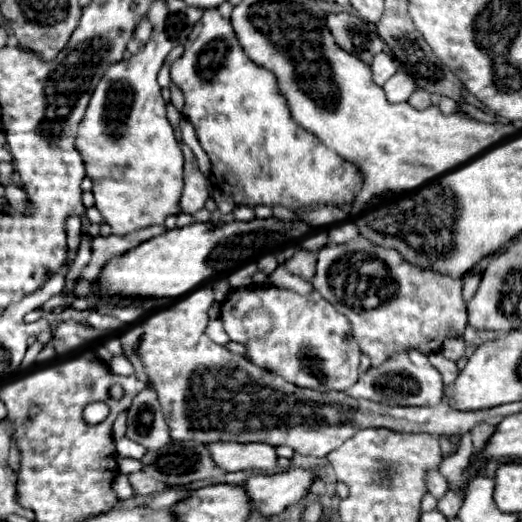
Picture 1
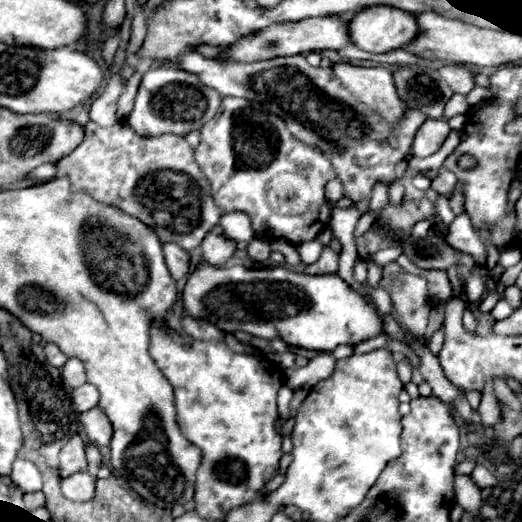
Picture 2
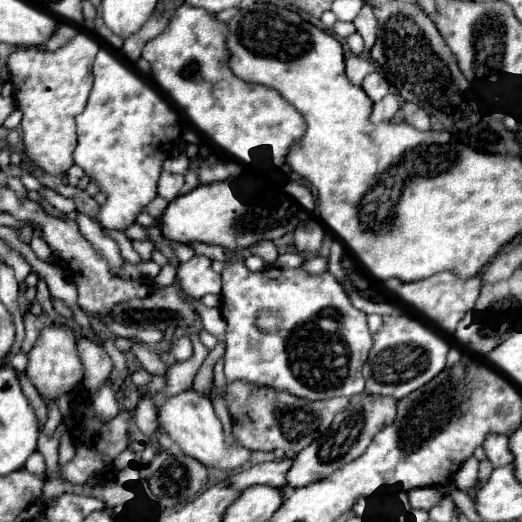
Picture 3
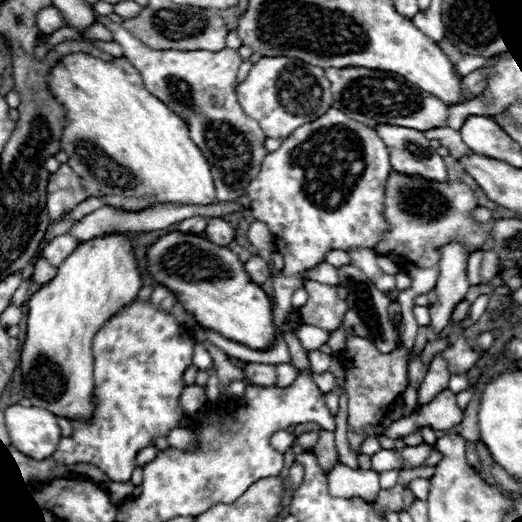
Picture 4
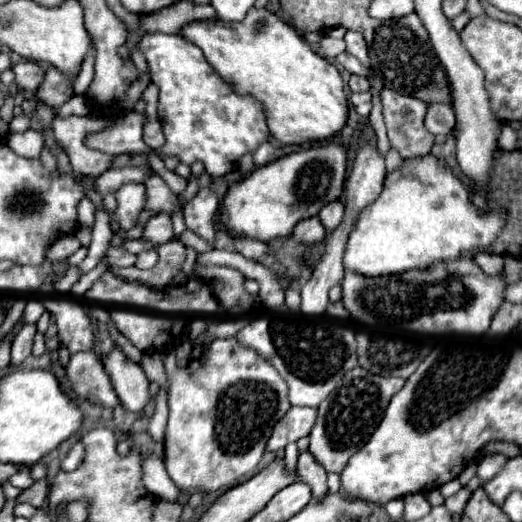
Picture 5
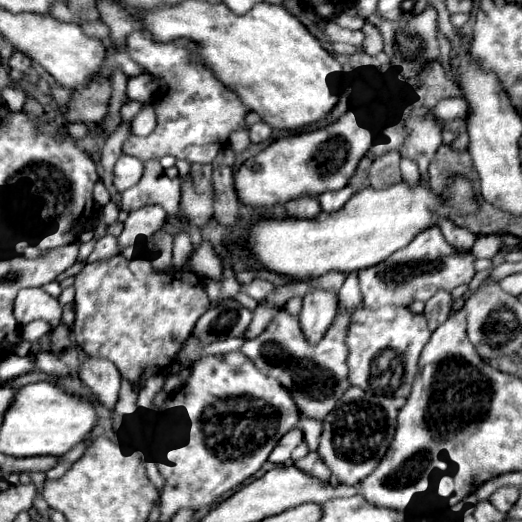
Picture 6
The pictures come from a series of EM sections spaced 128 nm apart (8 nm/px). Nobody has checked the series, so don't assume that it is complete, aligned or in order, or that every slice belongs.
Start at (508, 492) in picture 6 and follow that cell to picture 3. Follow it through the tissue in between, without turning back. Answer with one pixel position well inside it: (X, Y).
(496, 448)

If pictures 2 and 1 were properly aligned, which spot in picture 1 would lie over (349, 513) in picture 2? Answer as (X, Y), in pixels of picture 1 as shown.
(91, 72)

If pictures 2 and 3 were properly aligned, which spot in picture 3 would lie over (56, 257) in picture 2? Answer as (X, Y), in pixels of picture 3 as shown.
(441, 207)

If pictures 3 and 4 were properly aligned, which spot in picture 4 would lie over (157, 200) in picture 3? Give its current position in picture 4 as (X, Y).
(271, 377)

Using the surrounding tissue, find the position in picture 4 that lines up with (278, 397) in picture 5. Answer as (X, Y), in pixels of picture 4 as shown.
(389, 174)

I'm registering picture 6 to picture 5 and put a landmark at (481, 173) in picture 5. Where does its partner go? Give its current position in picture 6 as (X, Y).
(492, 162)

